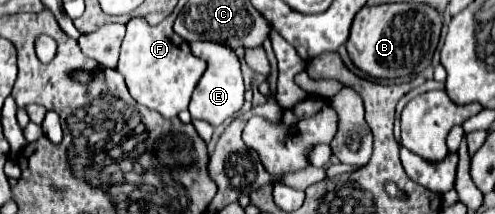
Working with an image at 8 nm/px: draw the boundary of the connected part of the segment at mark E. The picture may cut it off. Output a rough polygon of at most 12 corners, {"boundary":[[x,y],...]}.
{"boundary":[[190,44],[208,64],[192,118],[220,126],[244,104],[240,58],[226,44]]}

